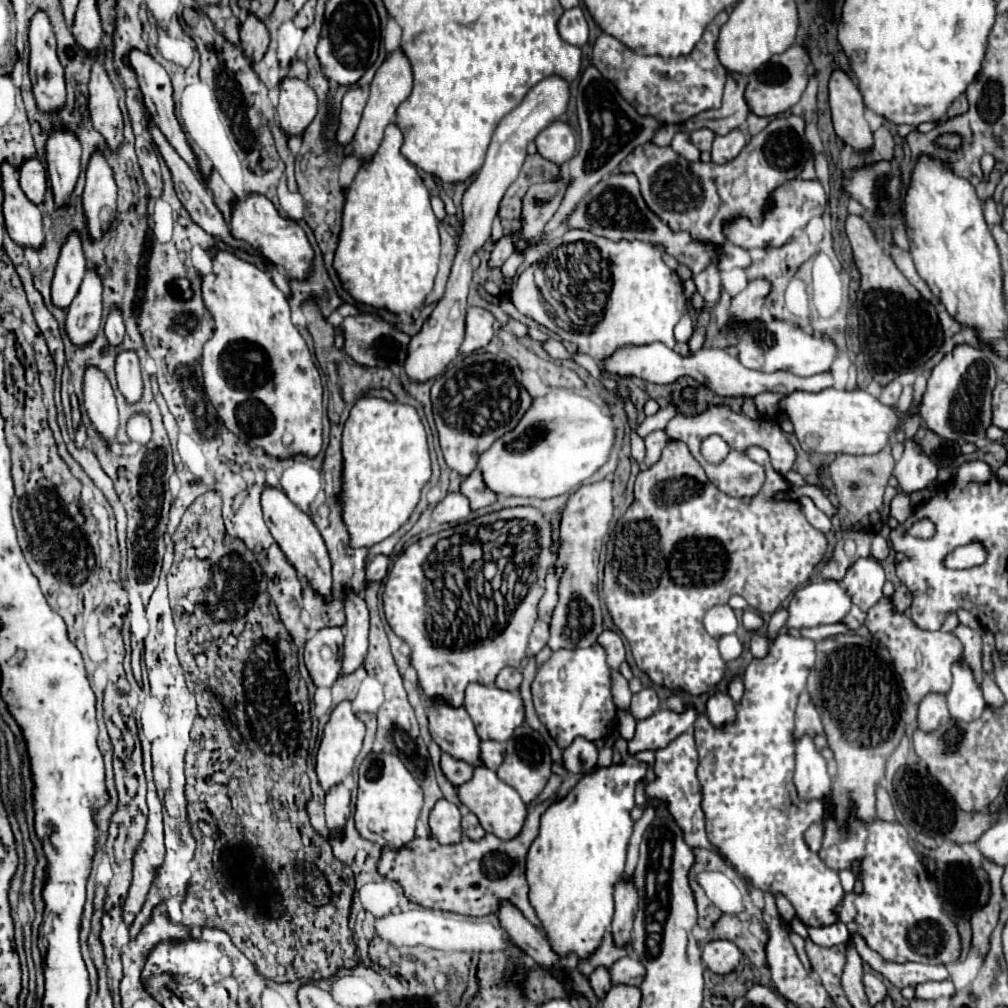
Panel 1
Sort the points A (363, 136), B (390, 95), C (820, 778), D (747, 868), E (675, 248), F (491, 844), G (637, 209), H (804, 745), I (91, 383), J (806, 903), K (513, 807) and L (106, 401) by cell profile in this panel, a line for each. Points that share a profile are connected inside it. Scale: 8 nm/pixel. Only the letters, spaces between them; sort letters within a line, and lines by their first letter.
A B
C H
D J
E G
F
I L
K

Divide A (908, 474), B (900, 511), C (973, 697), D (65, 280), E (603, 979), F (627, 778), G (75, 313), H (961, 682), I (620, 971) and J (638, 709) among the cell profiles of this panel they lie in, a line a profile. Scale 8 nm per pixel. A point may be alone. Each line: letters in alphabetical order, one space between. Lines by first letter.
A
B
C H
D
E
F
G
I
J

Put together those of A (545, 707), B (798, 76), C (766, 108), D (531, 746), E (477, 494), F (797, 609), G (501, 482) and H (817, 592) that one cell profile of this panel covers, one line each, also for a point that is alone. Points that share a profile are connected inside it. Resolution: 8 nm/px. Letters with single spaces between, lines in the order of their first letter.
A
B C
D
E
F H
G

